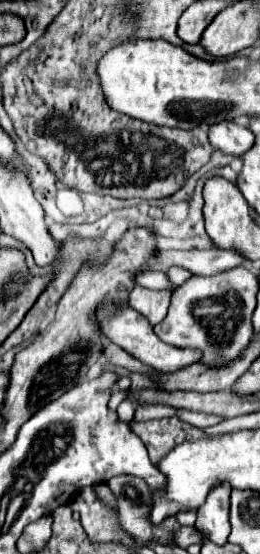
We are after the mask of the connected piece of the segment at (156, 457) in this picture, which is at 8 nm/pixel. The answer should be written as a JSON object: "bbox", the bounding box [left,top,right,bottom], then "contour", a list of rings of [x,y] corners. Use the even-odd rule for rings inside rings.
{"bbox":[131,418,207,464],"contour":[[[161,418],[161,420],[149,420],[149,422],[131,422],[133,432],[141,436],[149,450],[149,458],[153,464],[157,464],[173,446],[207,436],[203,430],[181,422],[179,418]]]}

